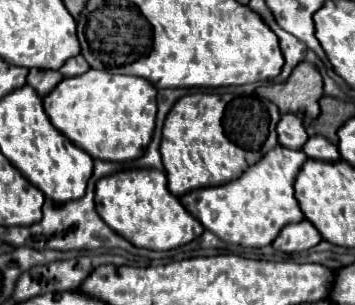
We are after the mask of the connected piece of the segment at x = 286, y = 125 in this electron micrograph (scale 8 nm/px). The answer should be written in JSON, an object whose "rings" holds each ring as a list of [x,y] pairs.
{"rings":[[[283,114],[281,122],[277,124],[277,134],[279,134],[279,144],[293,150],[299,150],[309,138],[297,114]]]}

